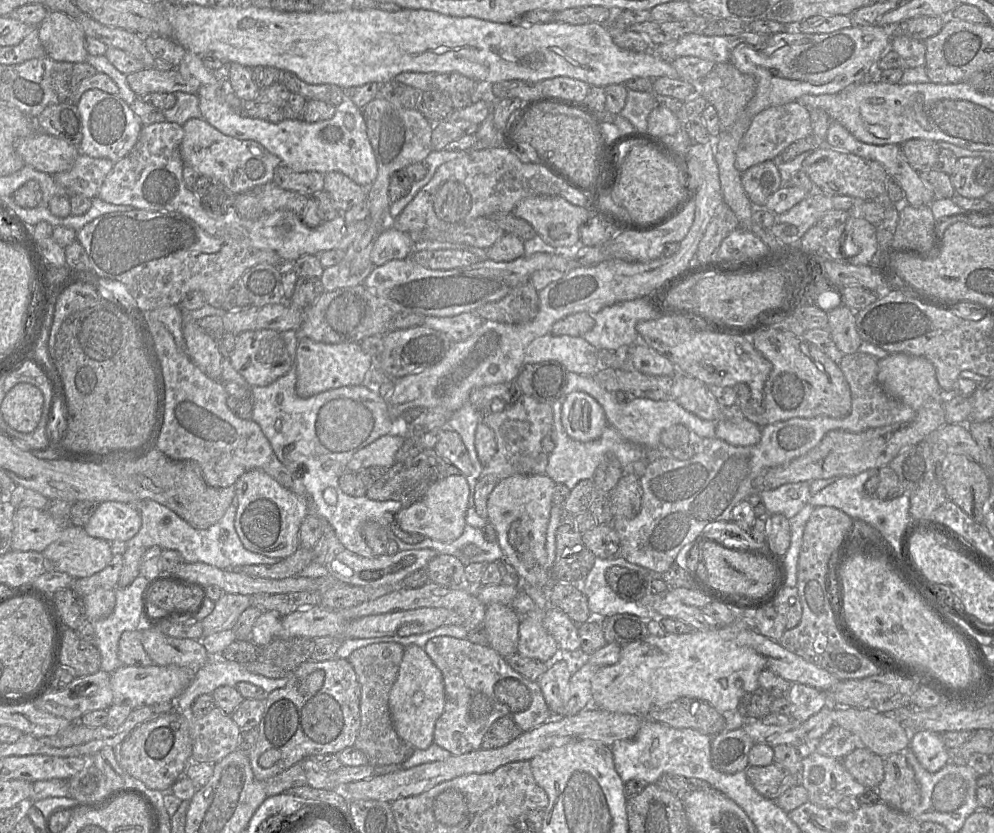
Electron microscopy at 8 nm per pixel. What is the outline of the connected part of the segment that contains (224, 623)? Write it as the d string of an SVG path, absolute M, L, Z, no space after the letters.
M227 594L215 602L214 609L202 621L202 636L232 630L241 613L251 606L252 596Z

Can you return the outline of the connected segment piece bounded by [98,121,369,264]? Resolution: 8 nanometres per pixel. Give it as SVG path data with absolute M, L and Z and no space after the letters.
M164 121L143 126L132 150L116 162L108 173L99 189L98 197L115 205L130 205L151 211L179 212L214 237L249 239L251 245L258 249L272 250L280 256L284 264L292 264L304 254L318 255L332 249L345 251L369 227L368 218L348 222L343 213L318 227L309 227L290 210L277 210L268 216L251 220L240 217L233 205L226 209L218 209L222 207L218 205L208 208L184 183L184 161L180 154L183 137L183 126L177 123Z

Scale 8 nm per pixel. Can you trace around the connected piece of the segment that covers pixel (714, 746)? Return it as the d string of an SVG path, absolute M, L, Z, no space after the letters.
M743 728L724 730L711 739L711 764L725 774L746 771L749 767L749 752L754 746L751 737Z

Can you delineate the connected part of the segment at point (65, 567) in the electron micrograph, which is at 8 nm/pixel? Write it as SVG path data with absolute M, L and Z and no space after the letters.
M67 525L62 529L60 537L48 545L43 551L49 569L69 574L73 579L81 579L103 570L113 557L112 544L106 540L89 536L84 527Z

